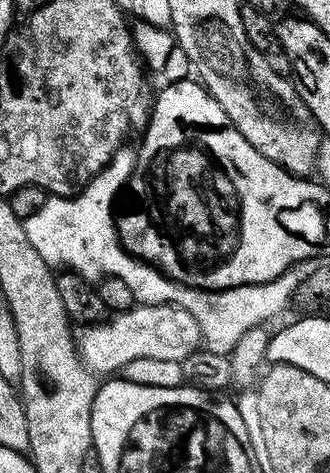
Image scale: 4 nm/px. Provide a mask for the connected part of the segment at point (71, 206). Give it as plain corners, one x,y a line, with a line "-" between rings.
124,154
113,155
111,163
101,169
79,195
50,197
44,202
43,211
23,220
30,245
34,245
40,255
47,257
48,265
53,269
74,268
82,278
89,281
99,281
105,277
126,281
137,304
146,307
174,305
178,309
186,309
186,313
190,313
190,317
198,321
205,350
223,355
231,354
239,338
248,329
267,324
267,319
272,319
287,309
288,302
293,302
301,285
301,276
296,276
297,272
289,269
268,283
244,283
225,291
203,291
197,287
188,287
185,283
175,283
151,263
129,255
120,243
120,236
116,234
116,220
114,210
112,211
112,202
115,201
120,186
129,182
129,168
134,163
133,156

